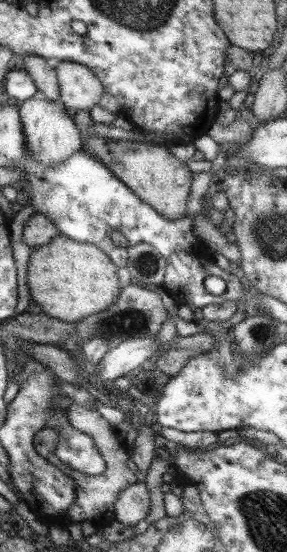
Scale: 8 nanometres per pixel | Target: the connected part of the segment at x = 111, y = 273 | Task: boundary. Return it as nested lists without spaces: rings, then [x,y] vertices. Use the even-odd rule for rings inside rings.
[[[59,234],[48,244],[32,249],[27,263],[26,285],[31,300],[42,308],[44,315],[76,324],[116,303],[121,291],[117,268],[110,262],[108,255],[93,244],[76,242]]]

